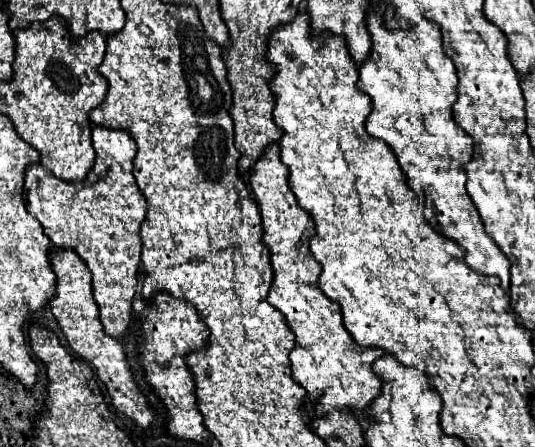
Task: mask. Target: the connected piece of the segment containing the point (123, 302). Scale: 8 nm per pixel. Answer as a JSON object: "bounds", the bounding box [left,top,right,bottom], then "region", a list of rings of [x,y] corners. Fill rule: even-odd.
{"bounds":[24,124,146,338],"region":[[[92,124],[92,146],[96,160],[92,170],[80,182],[56,178],[42,164],[32,164],[24,178],[26,210],[38,218],[44,234],[60,248],[74,248],[92,272],[94,300],[100,308],[100,320],[108,336],[120,338],[132,322],[132,298],[138,286],[140,270],[140,224],[146,216],[146,200],[132,176],[136,142],[126,130],[114,130]]]}

